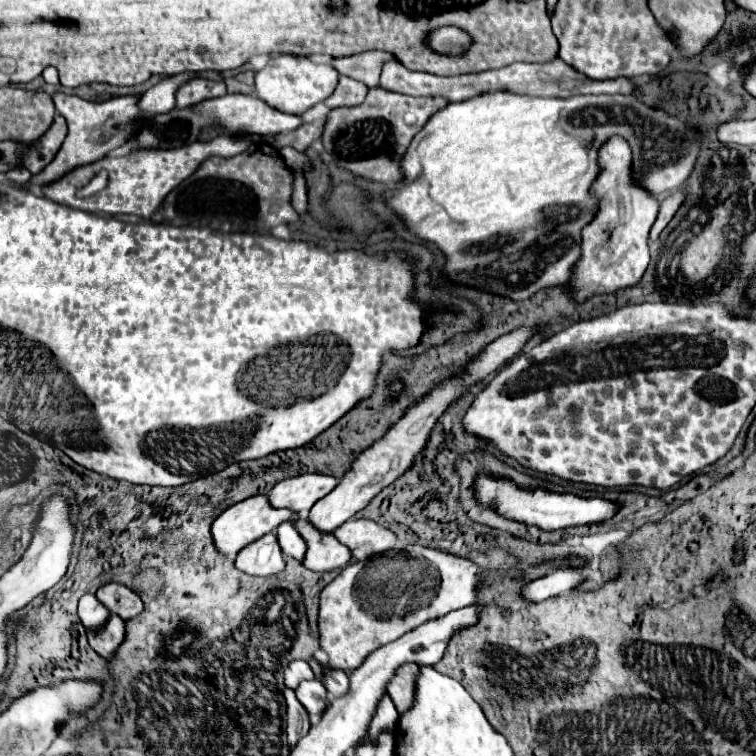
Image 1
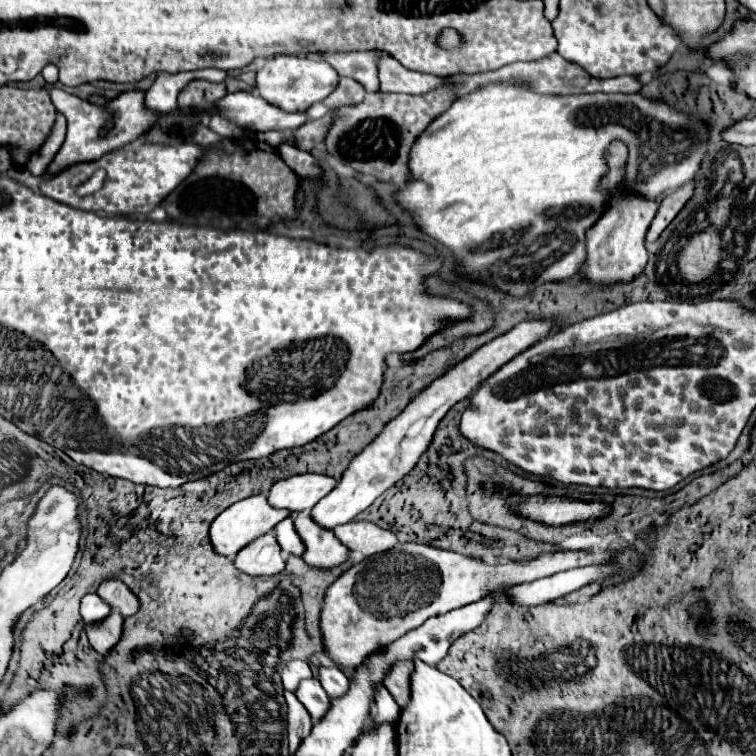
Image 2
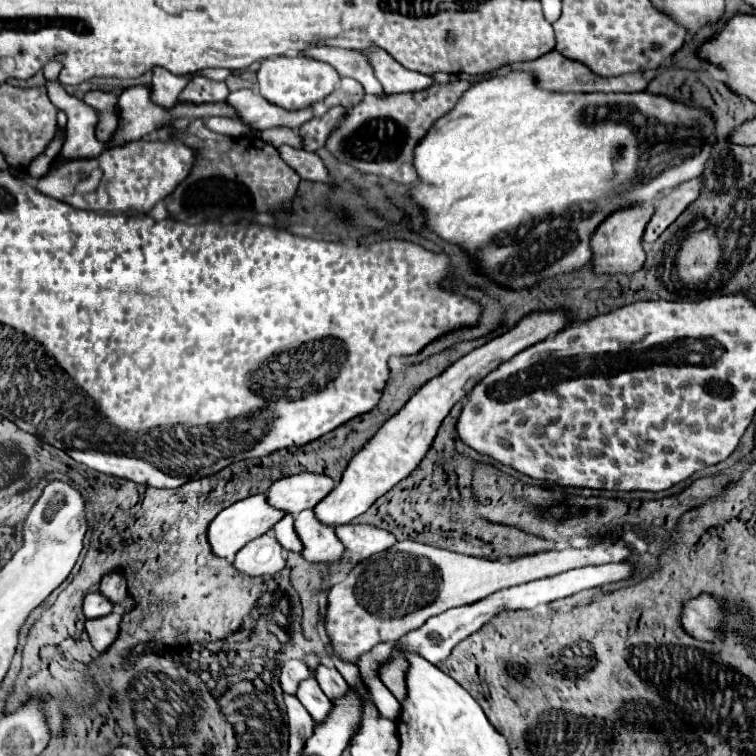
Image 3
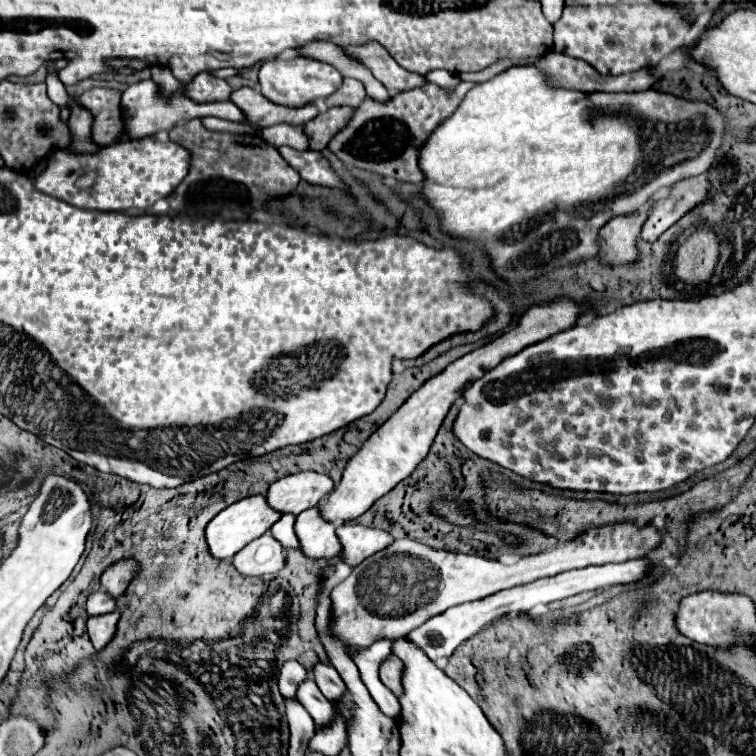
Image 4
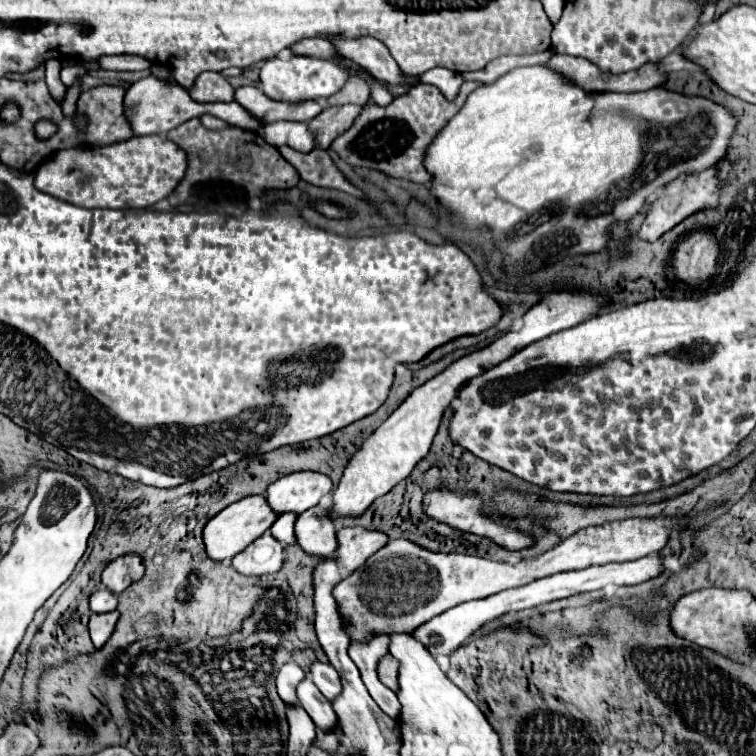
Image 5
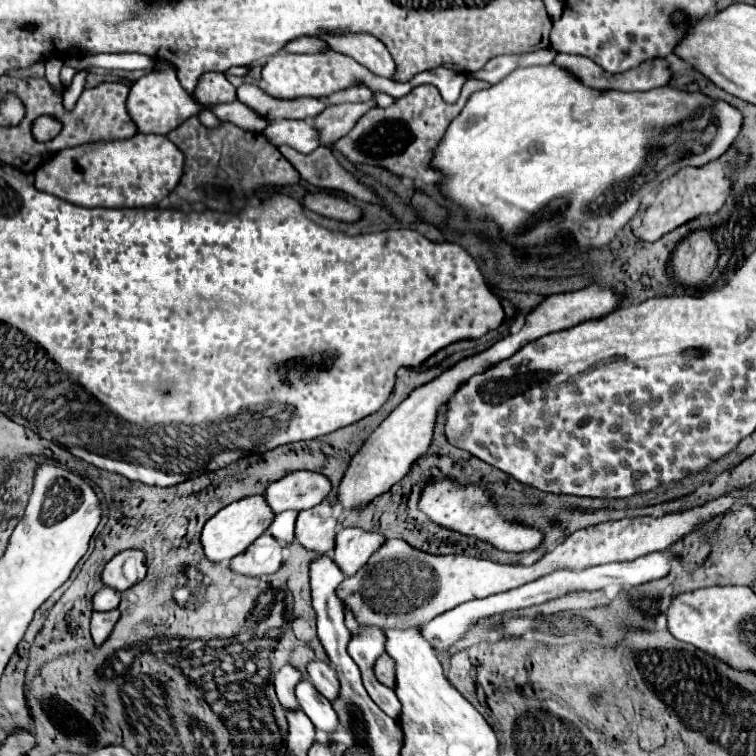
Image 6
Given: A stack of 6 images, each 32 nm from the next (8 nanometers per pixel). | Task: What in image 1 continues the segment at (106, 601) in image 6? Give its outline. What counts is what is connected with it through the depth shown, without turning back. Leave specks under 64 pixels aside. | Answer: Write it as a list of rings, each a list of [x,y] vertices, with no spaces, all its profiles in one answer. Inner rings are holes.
[[[86,594],[80,598],[78,616],[86,630],[100,628],[100,624],[104,624],[104,620],[108,620],[108,614],[110,614],[108,608],[94,594]]]

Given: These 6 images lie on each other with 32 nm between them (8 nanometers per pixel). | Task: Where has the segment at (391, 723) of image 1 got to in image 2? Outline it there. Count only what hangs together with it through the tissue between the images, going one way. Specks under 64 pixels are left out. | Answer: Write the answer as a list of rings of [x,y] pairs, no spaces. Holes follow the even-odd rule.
[[[382,684],[376,686],[374,704],[376,704],[376,716],[380,716],[380,720],[396,722],[400,718],[400,706],[396,704],[396,700],[390,696],[390,692]]]

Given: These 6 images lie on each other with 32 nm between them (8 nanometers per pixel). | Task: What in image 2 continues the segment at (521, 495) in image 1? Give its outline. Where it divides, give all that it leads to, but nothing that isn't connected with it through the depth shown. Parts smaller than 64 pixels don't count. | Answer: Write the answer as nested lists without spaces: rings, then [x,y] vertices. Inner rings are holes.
[[[508,496],[508,504],[530,520],[548,524],[548,526],[564,526],[570,522],[584,522],[590,518],[602,518],[610,512],[610,508],[602,502],[576,502],[570,498],[544,498],[544,496]]]

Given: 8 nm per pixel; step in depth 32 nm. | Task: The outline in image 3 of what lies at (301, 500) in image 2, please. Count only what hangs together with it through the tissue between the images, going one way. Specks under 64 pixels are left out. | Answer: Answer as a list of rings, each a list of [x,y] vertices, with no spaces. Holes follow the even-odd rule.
[[[302,472],[276,480],[268,490],[268,504],[288,514],[314,508],[334,488],[334,480],[326,474]]]

